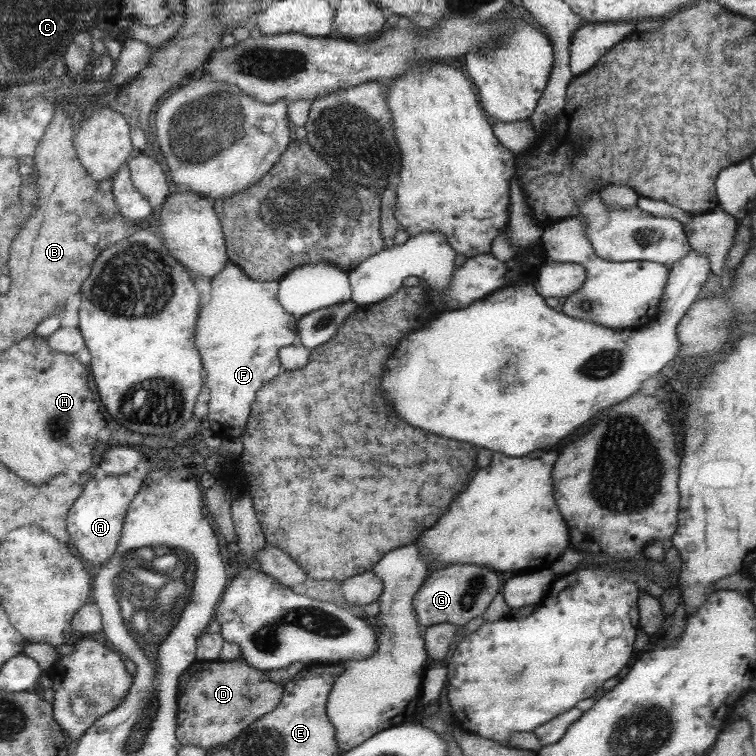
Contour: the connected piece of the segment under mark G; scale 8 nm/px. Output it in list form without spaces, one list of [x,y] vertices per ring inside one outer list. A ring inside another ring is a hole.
[[[451,564],[443,570],[429,574],[418,594],[414,596],[414,616],[417,616],[421,626],[449,623],[463,632],[463,626],[471,618],[483,614],[497,592],[499,592],[499,578],[491,570],[473,564]]]

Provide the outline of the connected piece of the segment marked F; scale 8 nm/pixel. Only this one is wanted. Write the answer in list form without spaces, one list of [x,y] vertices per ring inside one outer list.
[[[230,260],[217,276],[210,279],[210,299],[199,309],[199,328],[195,328],[194,345],[199,348],[199,356],[203,356],[204,379],[208,390],[208,415],[213,437],[229,440],[241,435],[245,430],[247,416],[255,395],[265,384],[269,383],[282,371],[278,351],[292,345],[297,338],[298,318],[288,313],[277,299],[278,281],[251,280]]]

